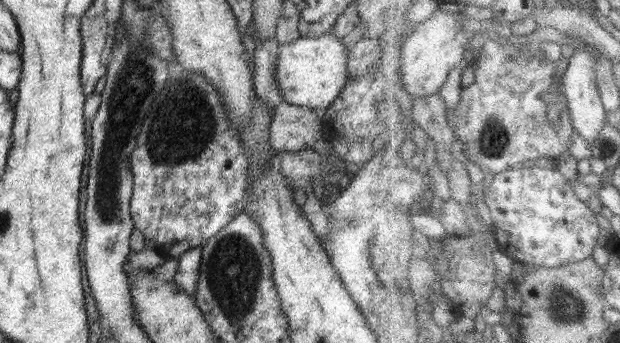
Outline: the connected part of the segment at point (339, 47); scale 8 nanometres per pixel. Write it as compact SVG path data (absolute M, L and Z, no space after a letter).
M330 33L320 37L300 36L290 43L279 44L274 77L283 101L323 113L350 77L347 70L349 50L349 44Z

